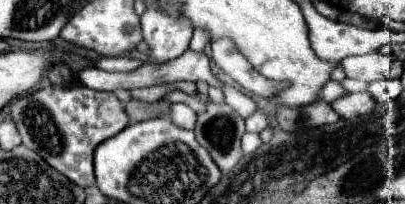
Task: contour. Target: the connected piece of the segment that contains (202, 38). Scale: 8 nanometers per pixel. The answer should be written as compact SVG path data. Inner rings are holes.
M195 30L195 32L193 32L193 40L191 40L189 50L193 50L193 52L203 52L203 48L205 48L207 42L209 42L207 32L205 32L205 30Z

